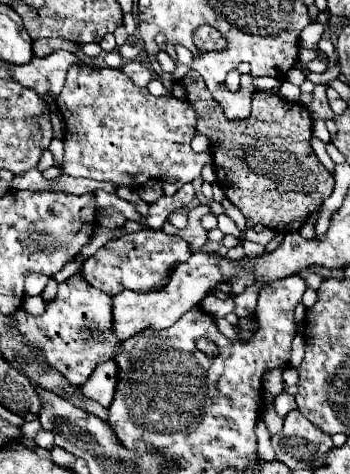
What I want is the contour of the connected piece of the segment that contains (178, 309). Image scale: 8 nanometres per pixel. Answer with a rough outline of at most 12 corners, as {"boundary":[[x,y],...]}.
{"boundary":[[195,253],[159,291],[113,297],[113,329],[129,339],[167,329],[227,283],[221,255]]}

